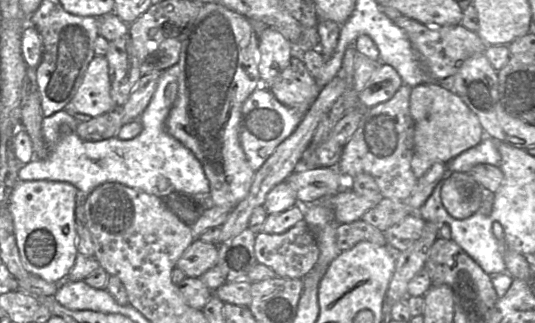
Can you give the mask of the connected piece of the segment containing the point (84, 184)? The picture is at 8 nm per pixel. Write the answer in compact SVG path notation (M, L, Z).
M176 64L161 72L156 90L138 118L142 131L129 140L115 136L101 141L82 140L76 133L78 122L81 121L65 110L43 117L41 127L49 155L46 159L32 159L21 165L18 179L68 182L82 195L88 195L105 182L120 183L161 198L172 192L208 195L209 181L200 161L166 130L165 122L178 93L177 75Z

